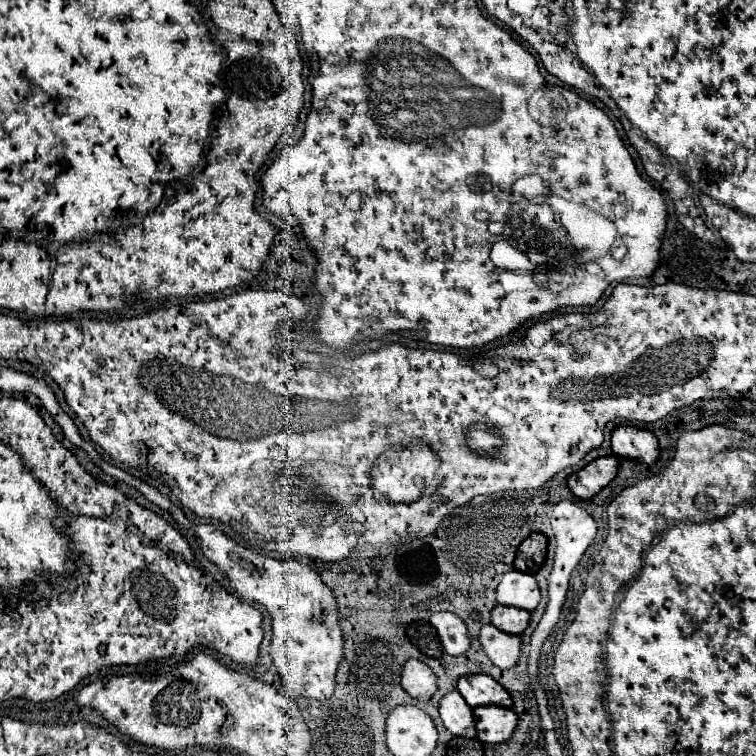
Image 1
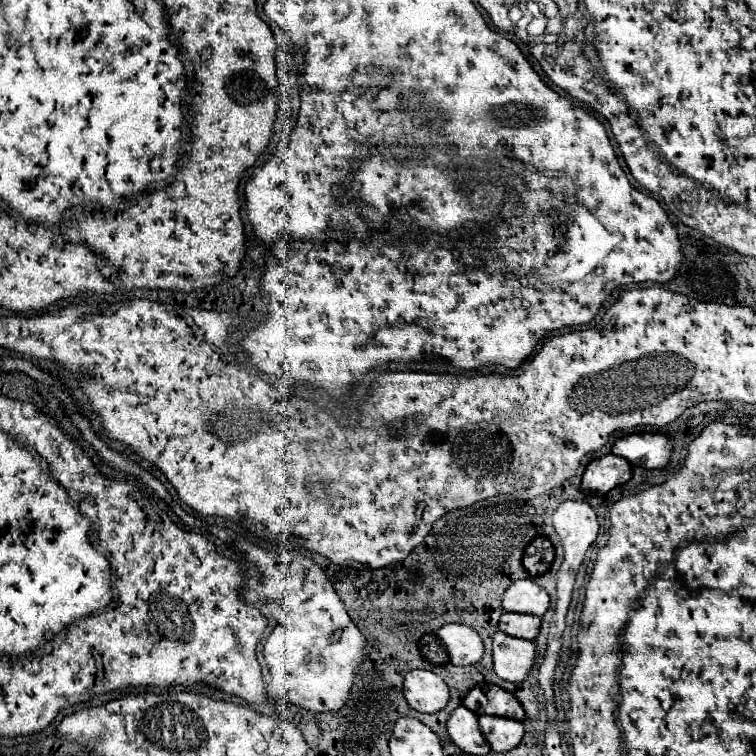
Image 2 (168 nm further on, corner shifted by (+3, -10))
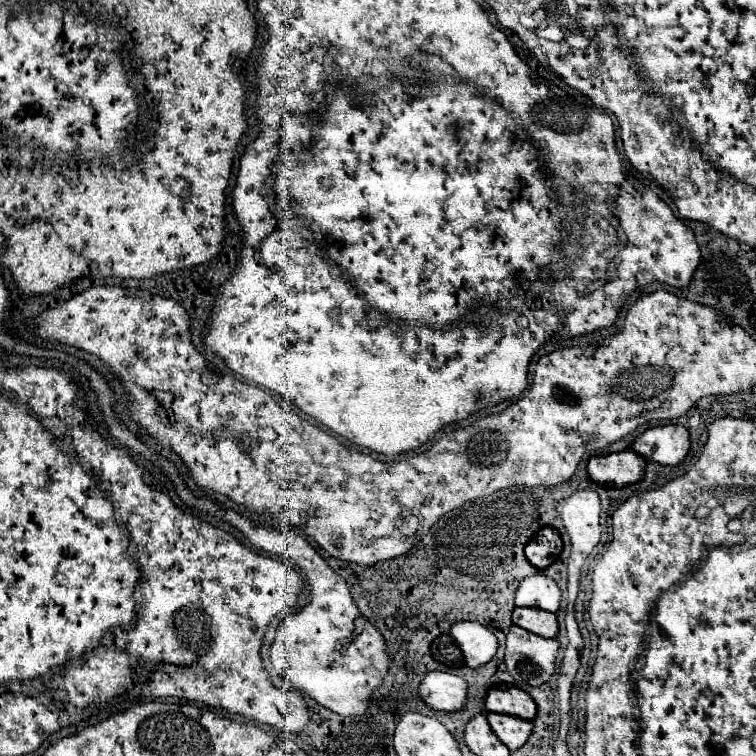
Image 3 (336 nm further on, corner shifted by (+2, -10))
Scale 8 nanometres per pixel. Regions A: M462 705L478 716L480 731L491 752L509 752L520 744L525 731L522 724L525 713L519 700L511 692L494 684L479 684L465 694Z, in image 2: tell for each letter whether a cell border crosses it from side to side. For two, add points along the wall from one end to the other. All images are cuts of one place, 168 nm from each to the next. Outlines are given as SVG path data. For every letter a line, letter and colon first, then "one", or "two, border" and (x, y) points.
A: two, border (478, 717), (482, 714), (490, 714), (521, 721)

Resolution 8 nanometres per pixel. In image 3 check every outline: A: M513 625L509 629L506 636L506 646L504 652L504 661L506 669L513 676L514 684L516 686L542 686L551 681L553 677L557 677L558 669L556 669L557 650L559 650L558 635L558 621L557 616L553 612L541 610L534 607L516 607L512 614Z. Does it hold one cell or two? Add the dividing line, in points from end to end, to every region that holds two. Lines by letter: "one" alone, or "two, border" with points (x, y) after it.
A: two, border (513, 625), (520, 625), (543, 637), (555, 638)

